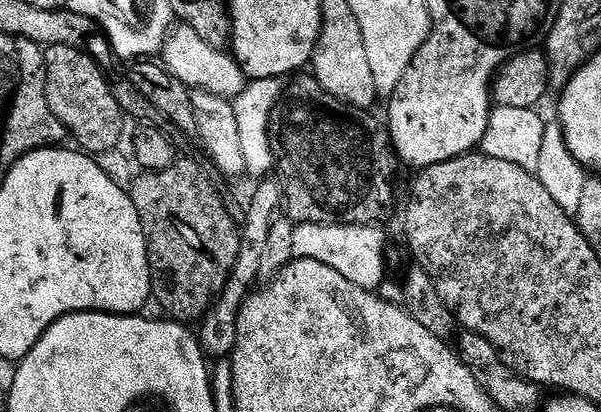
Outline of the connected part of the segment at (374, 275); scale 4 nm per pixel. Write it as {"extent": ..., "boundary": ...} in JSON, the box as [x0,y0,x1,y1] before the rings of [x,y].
{"extent":[293,223,387,291],"boundary":[[[300,223],[293,233],[293,253],[297,259],[321,261],[329,269],[337,269],[345,281],[366,291],[375,291],[383,283],[383,250],[387,239],[379,225],[354,227],[340,223]]]}

